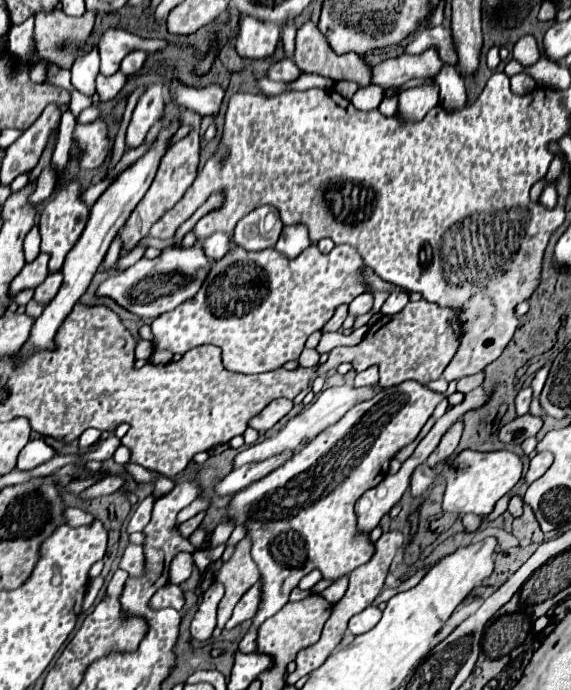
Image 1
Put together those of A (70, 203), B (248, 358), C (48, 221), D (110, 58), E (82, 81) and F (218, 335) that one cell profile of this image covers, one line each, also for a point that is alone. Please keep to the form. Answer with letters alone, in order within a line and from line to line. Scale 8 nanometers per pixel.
A C
B F
D
E

